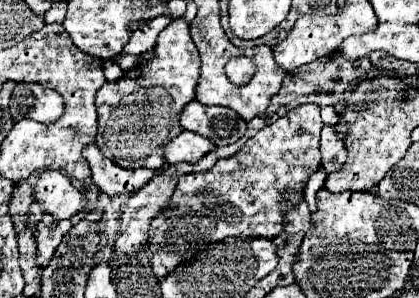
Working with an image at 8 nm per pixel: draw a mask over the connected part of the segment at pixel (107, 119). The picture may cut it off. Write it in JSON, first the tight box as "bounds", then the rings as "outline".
{"bounds":[95,20,199,170],"outline":[[[175,20],[171,22],[163,32],[157,36],[157,44],[153,48],[155,58],[151,62],[139,64],[133,70],[125,72],[125,76],[117,82],[103,84],[99,90],[99,96],[95,98],[95,108],[97,108],[97,136],[95,144],[103,152],[105,158],[115,162],[121,168],[151,168],[159,170],[165,164],[163,158],[163,148],[165,144],[181,134],[179,126],[179,114],[195,98],[195,86],[199,78],[199,52],[195,44],[191,42],[189,24],[185,20]]]}

